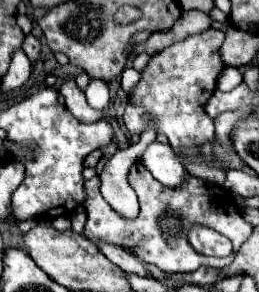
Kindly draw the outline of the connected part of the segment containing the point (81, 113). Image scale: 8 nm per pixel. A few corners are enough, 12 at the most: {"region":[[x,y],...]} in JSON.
{"region":[[74,79],[60,85],[66,109],[84,123],[104,119],[88,105]]}

